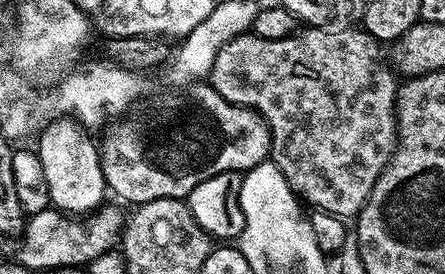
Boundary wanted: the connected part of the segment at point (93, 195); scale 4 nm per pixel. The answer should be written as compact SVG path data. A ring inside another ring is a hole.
M60 115L49 120L48 125L39 130L38 152L42 163L42 175L46 175L48 200L61 213L88 215L105 200L106 186L100 163L97 142L87 128L68 115Z

